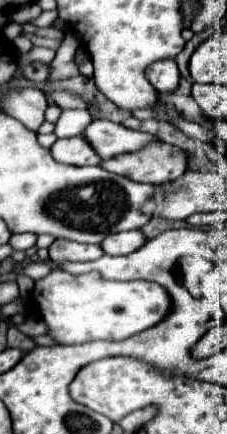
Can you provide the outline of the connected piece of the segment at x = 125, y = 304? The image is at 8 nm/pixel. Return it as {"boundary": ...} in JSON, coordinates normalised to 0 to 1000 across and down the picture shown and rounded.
{"boundary":[[[278,620],[225,624],[207,638],[172,643],[145,666],[145,694],[181,735],[216,749],[216,772],[251,790],[374,790],[374,786],[533,786],[577,772],[604,772],[639,758],[683,753],[718,740],[753,717],[753,684],[727,661],[665,647],[471,647],[436,629],[374,629],[374,634],[313,634]]]}

